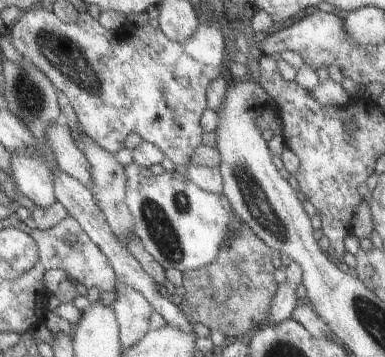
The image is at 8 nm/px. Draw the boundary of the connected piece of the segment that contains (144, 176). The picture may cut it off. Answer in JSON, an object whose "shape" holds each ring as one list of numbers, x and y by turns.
{"shape":[[130,163,122,172,126,176,124,204,134,220,134,235,164,270,175,268,182,273,210,264,228,230,236,230,244,224,222,194,200,190,177,171,153,175,146,167]]}

